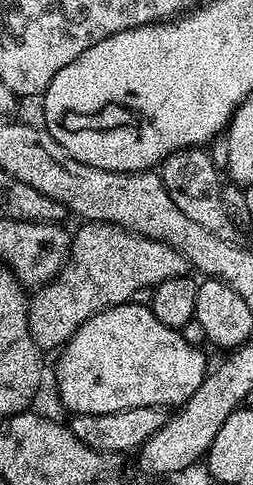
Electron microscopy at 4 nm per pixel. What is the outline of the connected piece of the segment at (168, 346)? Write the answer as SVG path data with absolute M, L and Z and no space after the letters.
M132 301L118 303L116 307L107 307L104 311L98 311L95 315L90 315L90 317L72 333L70 341L63 344L61 350L58 352L58 355L60 354L59 360L55 363L55 387L59 390L60 401L71 410L70 414L72 416L117 413L118 411L137 409L138 407L165 407L171 409L176 405L187 403L189 397L193 397L193 393L197 393L201 381L209 374L209 366L207 367L207 359L202 355L203 353L200 348L189 345L189 341L185 341L182 330L161 325L161 321L157 321L157 317L151 312L150 306L135 304Z

